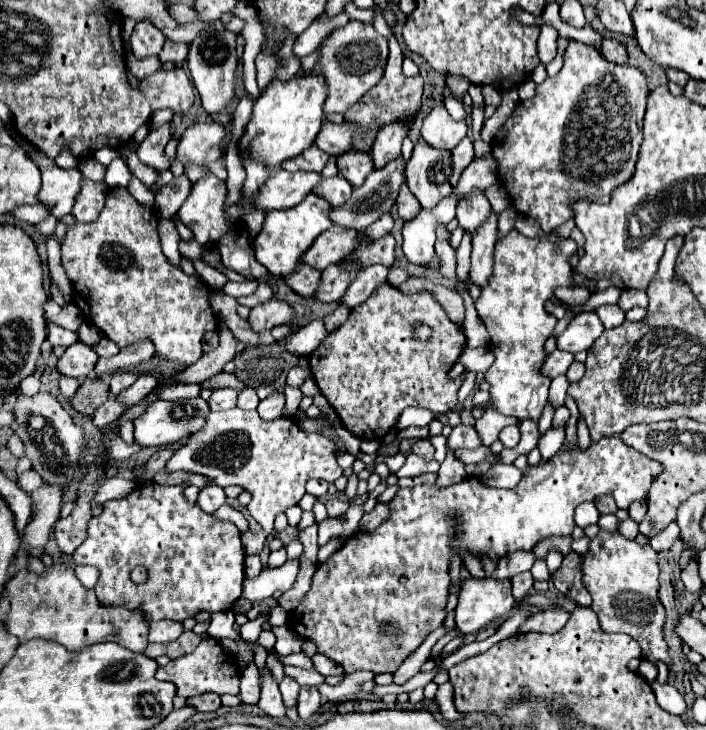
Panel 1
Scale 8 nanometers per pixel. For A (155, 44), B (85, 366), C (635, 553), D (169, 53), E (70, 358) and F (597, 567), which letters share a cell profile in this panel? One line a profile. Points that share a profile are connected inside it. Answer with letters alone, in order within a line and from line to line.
A
B E
C F
D

